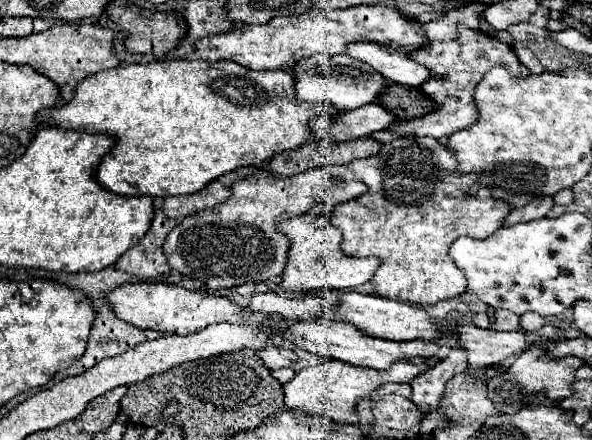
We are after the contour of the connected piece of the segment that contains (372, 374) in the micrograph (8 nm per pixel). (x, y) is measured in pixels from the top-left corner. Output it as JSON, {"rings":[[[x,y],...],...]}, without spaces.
{"rings":[[[326,359],[316,367],[306,367],[302,371],[298,371],[294,375],[292,381],[282,385],[284,391],[284,405],[290,411],[296,413],[306,413],[310,417],[324,417],[330,419],[334,423],[358,423],[356,417],[356,401],[360,397],[370,395],[378,385],[382,383],[410,383],[416,375],[424,373],[426,367],[424,365],[410,365],[410,363],[396,363],[390,369],[378,371],[378,369],[366,369],[366,367],[356,367],[356,365],[348,365],[336,359]]]}

